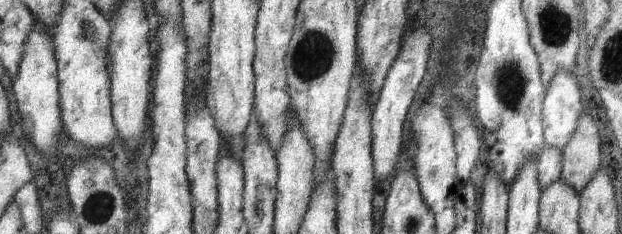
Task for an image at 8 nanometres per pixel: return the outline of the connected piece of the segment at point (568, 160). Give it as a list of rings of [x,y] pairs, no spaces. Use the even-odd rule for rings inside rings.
[[[582,114],[577,132],[563,150],[562,179],[580,194],[595,178],[601,166],[601,142],[595,120]]]

